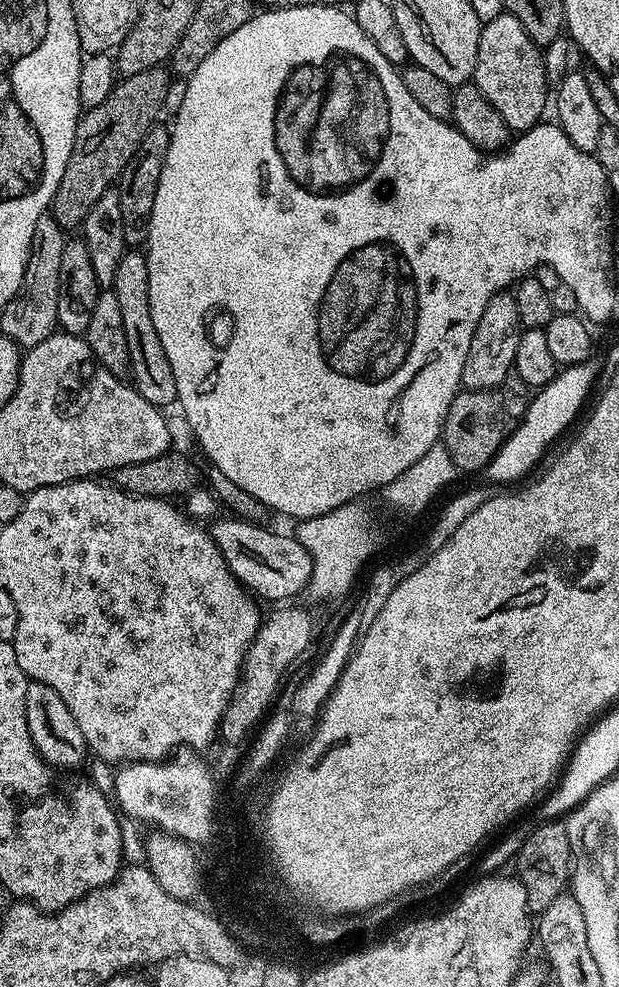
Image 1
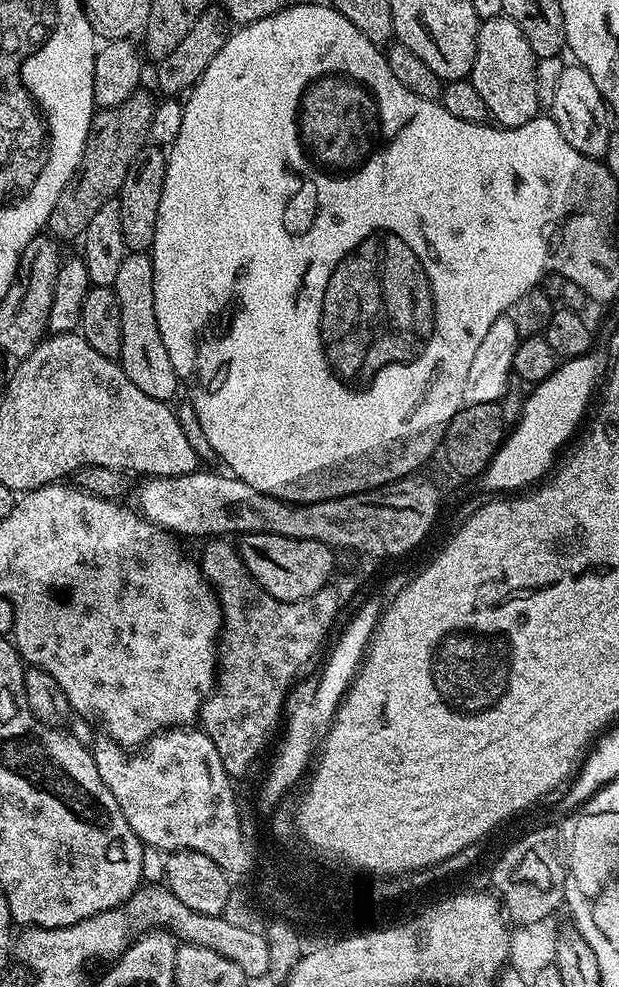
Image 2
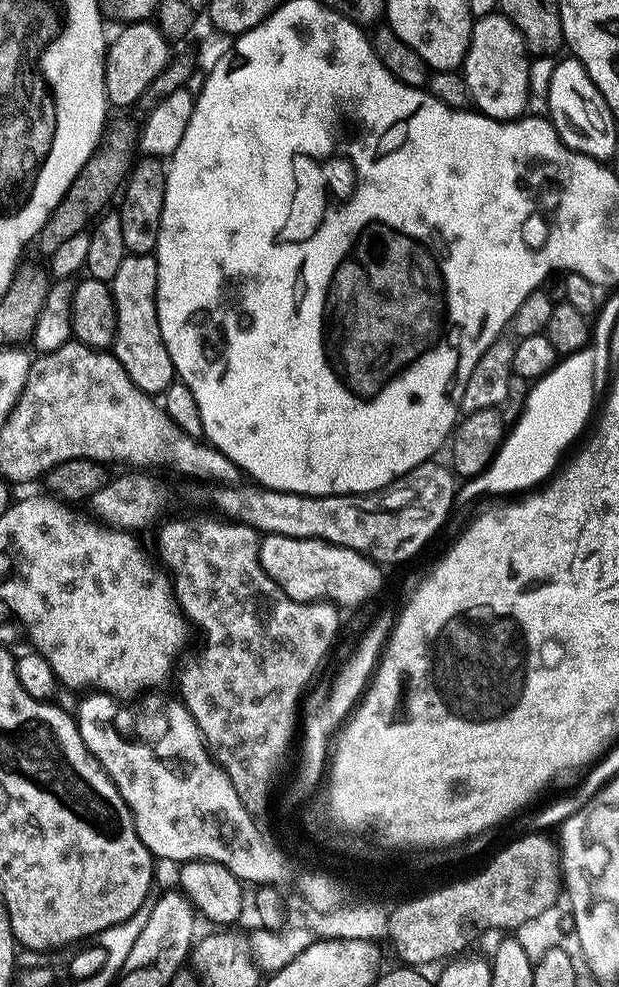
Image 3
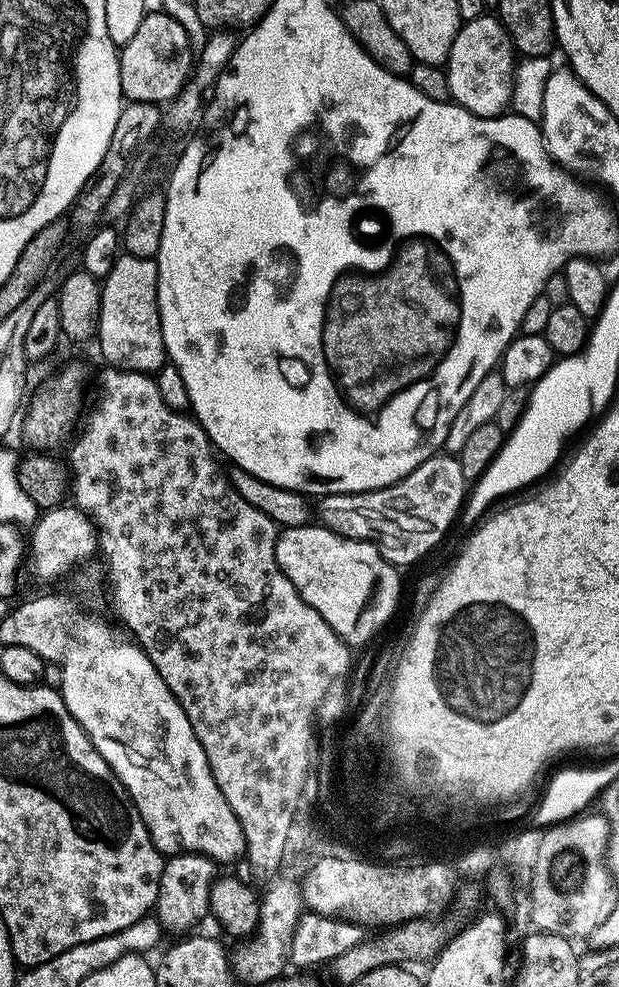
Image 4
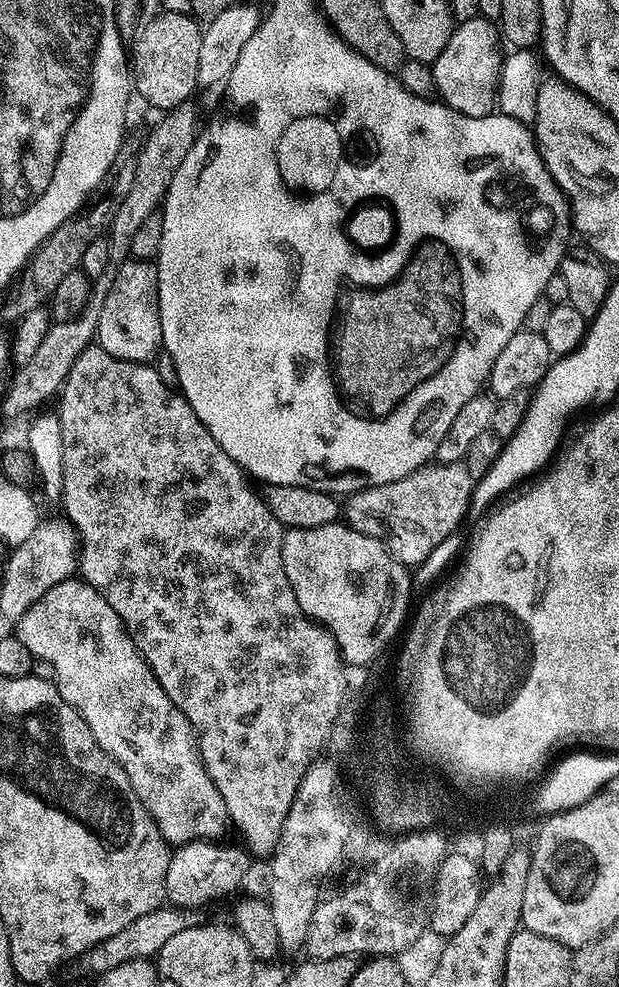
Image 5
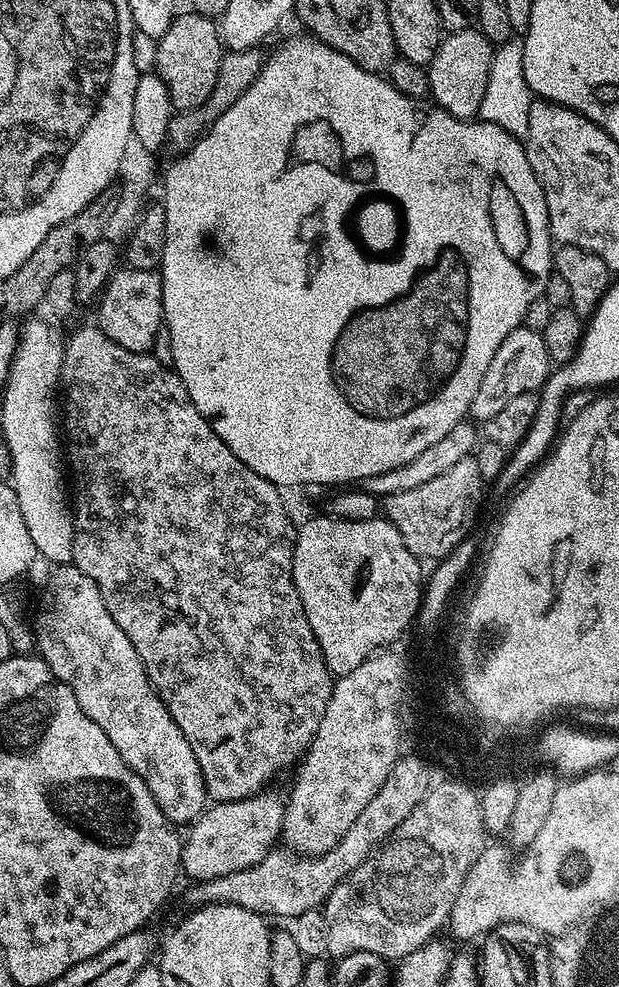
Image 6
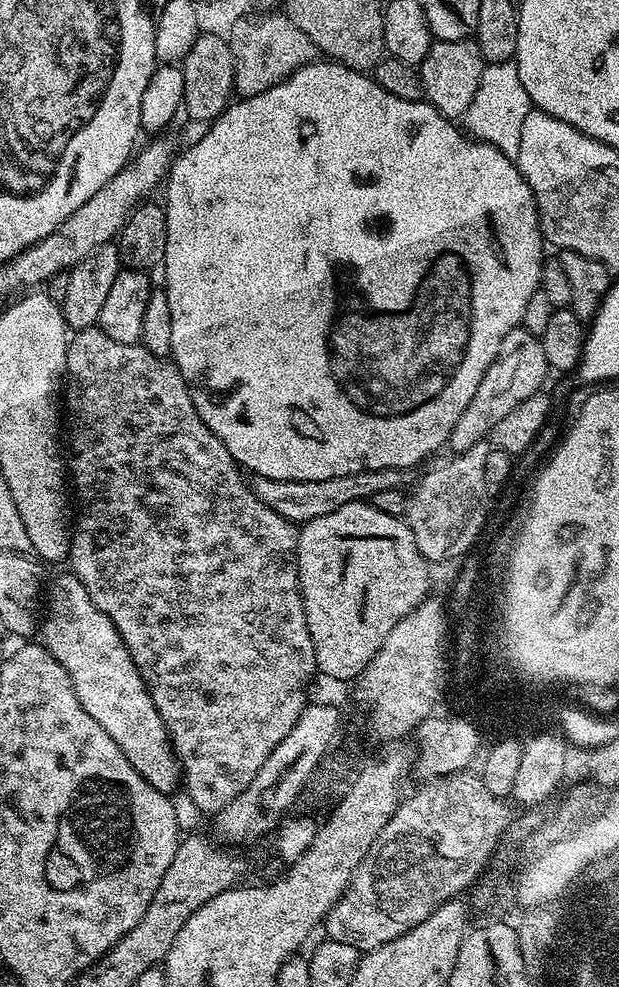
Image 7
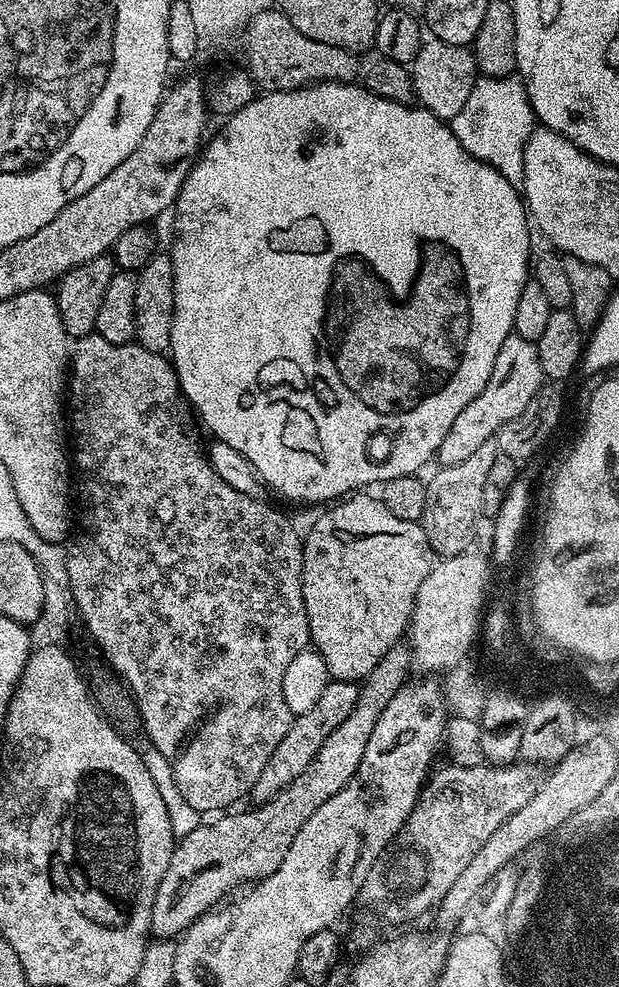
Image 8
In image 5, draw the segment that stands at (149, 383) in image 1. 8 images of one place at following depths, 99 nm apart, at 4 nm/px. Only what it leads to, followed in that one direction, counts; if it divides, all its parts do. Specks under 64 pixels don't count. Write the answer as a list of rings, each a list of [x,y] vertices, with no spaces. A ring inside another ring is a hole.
[[[129,258],[117,270],[114,286],[111,287],[101,317],[98,318],[95,343],[106,350],[106,354],[114,354],[114,358],[122,358],[126,362],[152,364],[155,361],[164,347],[155,263]]]

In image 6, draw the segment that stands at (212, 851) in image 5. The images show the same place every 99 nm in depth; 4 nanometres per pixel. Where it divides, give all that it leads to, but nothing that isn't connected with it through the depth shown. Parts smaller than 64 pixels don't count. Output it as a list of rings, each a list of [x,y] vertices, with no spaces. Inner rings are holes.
[[[272,791],[256,792],[241,800],[221,800],[205,807],[197,820],[192,821],[187,829],[188,836],[186,832],[183,837],[180,850],[180,867],[183,875],[189,876],[189,881],[199,882],[210,878],[222,878],[222,874],[234,874],[234,870],[246,870],[250,866],[262,862],[262,858],[266,858],[266,854],[277,847],[284,831],[286,800],[281,793],[279,796],[278,793]]]

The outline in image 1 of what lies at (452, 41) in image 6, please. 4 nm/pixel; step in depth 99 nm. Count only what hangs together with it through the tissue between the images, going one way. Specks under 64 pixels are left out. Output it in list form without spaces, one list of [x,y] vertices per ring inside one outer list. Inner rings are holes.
[[[510,14],[494,18],[494,22],[483,25],[480,30],[480,41],[478,42],[478,58],[476,59],[476,74],[474,82],[482,90],[484,97],[502,114],[502,118],[508,124],[513,133],[527,132],[529,128],[536,127],[541,123],[544,107],[550,104],[550,85],[544,73],[544,57],[541,49],[522,30],[522,22]]]

